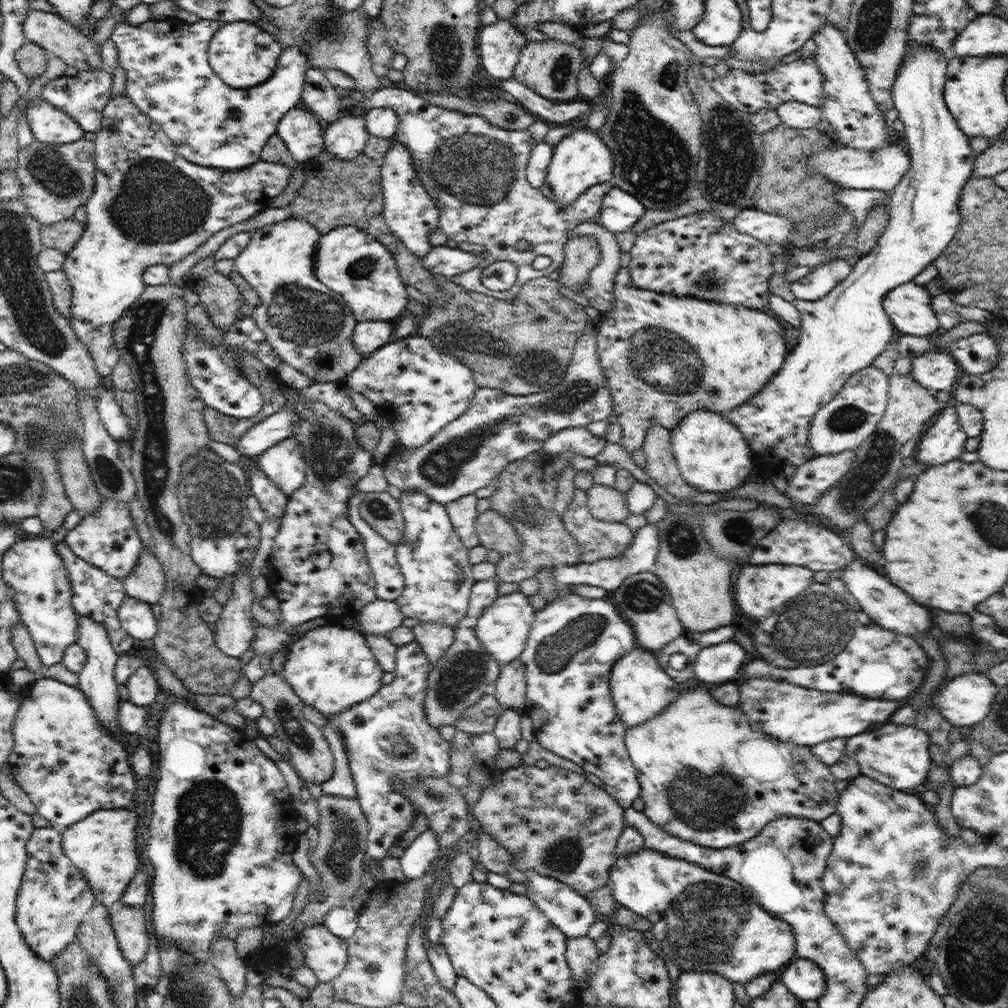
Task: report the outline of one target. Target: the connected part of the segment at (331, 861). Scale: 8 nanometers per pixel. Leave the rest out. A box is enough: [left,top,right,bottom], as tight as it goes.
[288,793,368,937]

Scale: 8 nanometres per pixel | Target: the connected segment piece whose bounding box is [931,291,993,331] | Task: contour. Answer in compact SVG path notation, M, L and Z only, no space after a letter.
M944 291L931 300L932 308L940 324L941 331L949 330L964 320L985 322L992 320L992 313L979 307L965 307L954 303L952 293Z

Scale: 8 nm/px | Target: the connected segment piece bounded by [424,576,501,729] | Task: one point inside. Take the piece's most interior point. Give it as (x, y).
(466, 671)

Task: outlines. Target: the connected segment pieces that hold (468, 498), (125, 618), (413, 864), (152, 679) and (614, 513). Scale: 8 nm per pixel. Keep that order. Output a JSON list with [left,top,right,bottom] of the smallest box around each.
[[445,494,479,550],[118,596,158,640],[399,830,438,881],[125,663,161,708],[587,485,629,521]]

